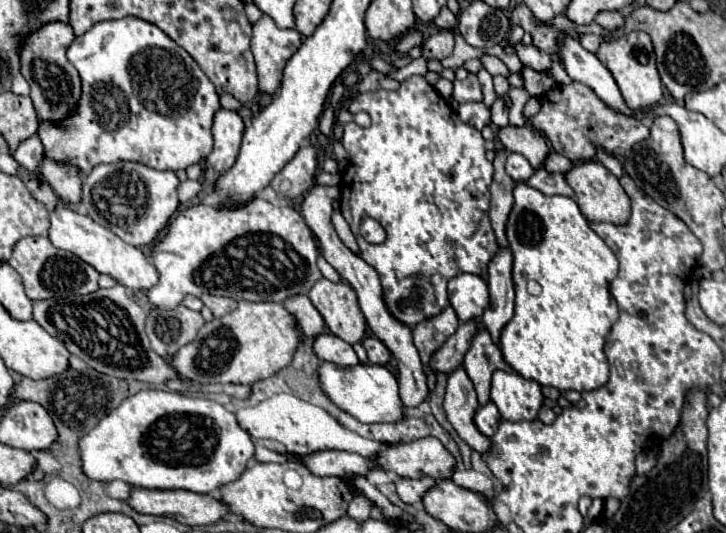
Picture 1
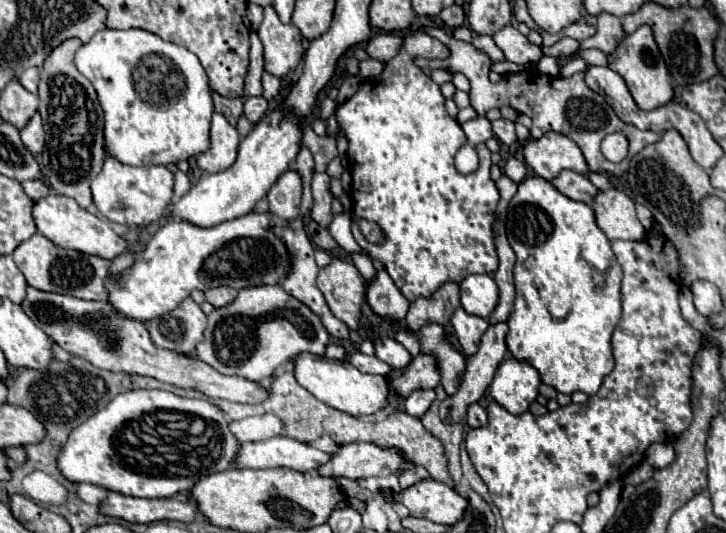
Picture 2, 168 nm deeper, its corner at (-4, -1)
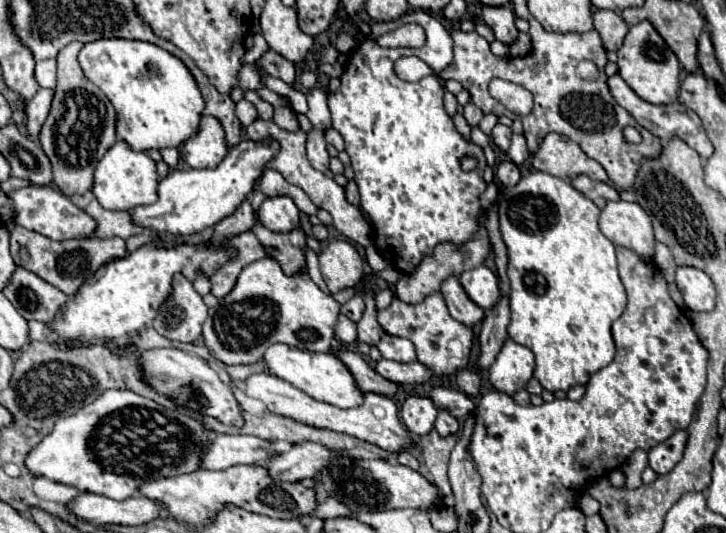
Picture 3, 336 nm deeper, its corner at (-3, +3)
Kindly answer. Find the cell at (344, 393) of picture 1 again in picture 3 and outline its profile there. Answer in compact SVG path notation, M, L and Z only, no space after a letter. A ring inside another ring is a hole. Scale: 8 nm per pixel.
M276 343L266 349L264 365L270 375L292 383L294 387L298 387L300 391L304 391L312 399L332 403L342 409L358 407L362 403L362 391L356 387L354 377L350 375L346 365L328 353L312 353L312 351L304 351L298 347L288 347L288 345Z

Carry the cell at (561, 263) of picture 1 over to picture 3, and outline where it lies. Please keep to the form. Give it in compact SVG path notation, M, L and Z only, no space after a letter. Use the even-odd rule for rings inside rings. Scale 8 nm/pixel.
M532 171L498 201L498 217L502 241L508 249L508 335L536 355L534 377L544 389L566 391L572 385L586 385L596 371L614 359L616 347L610 327L626 307L626 291L618 277L614 245L598 229L600 209L592 199L574 189L572 183L544 171Z

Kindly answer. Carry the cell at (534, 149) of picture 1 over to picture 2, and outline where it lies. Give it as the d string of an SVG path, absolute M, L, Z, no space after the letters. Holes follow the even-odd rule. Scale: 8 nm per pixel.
M551 133L541 139L527 139L523 145L525 163L543 179L557 177L559 171L571 169L577 173L587 173L587 163L581 149L565 135Z

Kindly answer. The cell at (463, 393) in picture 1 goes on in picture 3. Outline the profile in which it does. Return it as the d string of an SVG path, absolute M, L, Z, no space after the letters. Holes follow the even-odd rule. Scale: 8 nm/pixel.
M430 293L424 297L424 301L410 305L402 303L398 297L392 299L390 307L378 311L378 323L388 335L410 339L416 345L418 361L428 365L436 375L452 375L458 373L468 365L470 359L470 347L474 339L474 331L466 327L464 323L456 321L446 307L446 301L442 293Z

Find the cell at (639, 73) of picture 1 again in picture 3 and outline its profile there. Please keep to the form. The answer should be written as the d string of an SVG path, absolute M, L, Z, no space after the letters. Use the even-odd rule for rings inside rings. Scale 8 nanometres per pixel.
M640 21L638 25L630 27L622 47L618 49L618 67L620 67L618 75L644 101L654 105L668 105L678 99L680 63L676 55L666 47L664 39L658 35L658 31L652 27L650 21Z

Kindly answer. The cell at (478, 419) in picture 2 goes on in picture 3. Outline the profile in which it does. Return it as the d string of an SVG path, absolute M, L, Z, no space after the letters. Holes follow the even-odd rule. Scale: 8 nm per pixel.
M432 387L426 395L436 409L446 409L450 415L454 415L456 419L464 419L470 413L474 413L474 403L472 399L452 387Z

